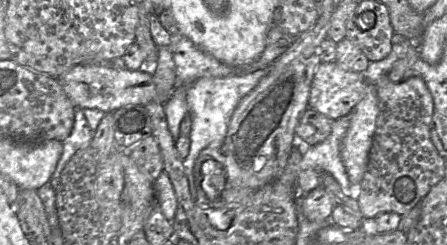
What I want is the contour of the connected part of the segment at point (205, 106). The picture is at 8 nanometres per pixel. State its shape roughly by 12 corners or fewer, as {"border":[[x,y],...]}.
{"border":[[271,65],[186,87],[192,117],[182,161],[193,202],[194,166],[205,148],[221,148],[238,103]]}

